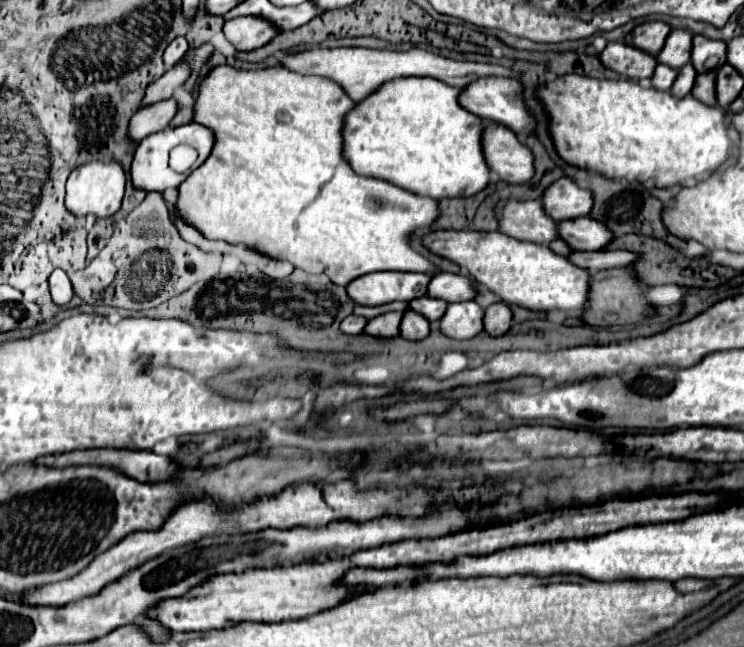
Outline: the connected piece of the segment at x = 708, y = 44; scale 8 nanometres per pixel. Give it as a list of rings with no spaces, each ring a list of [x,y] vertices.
[[[701,34],[693,36],[693,52],[691,52],[691,64],[697,68],[697,72],[709,72],[713,68],[721,68],[727,62],[727,42],[723,40],[711,40]]]

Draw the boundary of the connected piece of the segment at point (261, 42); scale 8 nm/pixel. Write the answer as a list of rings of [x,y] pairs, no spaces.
[[[245,16],[227,20],[223,32],[237,50],[249,52],[269,44],[281,30],[271,20],[265,20],[261,16]]]

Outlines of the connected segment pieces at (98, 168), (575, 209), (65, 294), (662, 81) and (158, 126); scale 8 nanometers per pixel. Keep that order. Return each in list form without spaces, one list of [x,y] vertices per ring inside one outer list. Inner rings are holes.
[[[115,158],[85,162],[85,164],[77,166],[67,180],[65,206],[77,216],[87,216],[91,212],[99,218],[101,216],[111,216],[121,206],[121,198],[125,194],[125,182],[127,182],[125,170]]]
[[[563,176],[549,186],[543,204],[549,216],[557,222],[565,222],[579,216],[589,216],[593,210],[593,194],[579,188],[573,178]]]
[[[53,270],[51,276],[49,276],[49,288],[51,288],[51,296],[53,296],[53,302],[63,306],[67,304],[71,298],[73,298],[73,286],[71,286],[71,280],[69,276],[63,272],[63,270]]]
[[[657,64],[655,74],[653,74],[653,78],[651,78],[651,84],[657,86],[657,88],[669,90],[669,88],[673,86],[675,78],[677,78],[677,70],[675,70],[675,68],[671,68],[671,66],[667,66],[667,64]]]
[[[169,98],[169,100],[161,100],[157,104],[149,104],[143,106],[133,118],[131,118],[131,128],[129,128],[129,136],[139,142],[149,134],[155,134],[157,130],[163,130],[169,120],[177,114],[177,100]]]

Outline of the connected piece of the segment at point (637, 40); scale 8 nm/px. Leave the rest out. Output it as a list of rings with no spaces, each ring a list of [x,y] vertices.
[[[643,22],[633,28],[633,32],[625,38],[625,42],[657,56],[665,44],[665,38],[669,32],[671,32],[671,28],[665,22]]]

